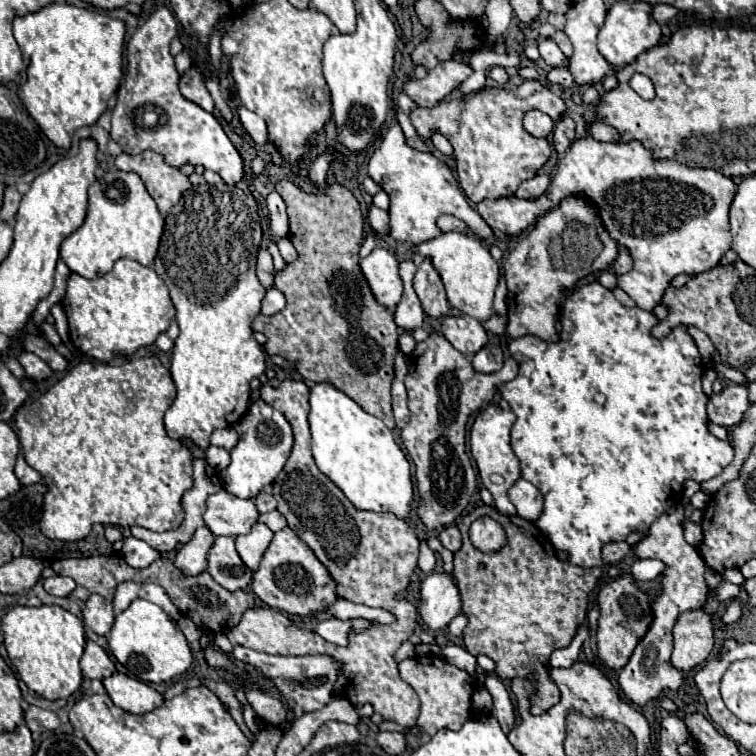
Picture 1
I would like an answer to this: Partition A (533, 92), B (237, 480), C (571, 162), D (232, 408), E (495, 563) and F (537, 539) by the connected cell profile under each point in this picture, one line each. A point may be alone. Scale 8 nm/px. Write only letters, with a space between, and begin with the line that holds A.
A
B
C
D
E F

